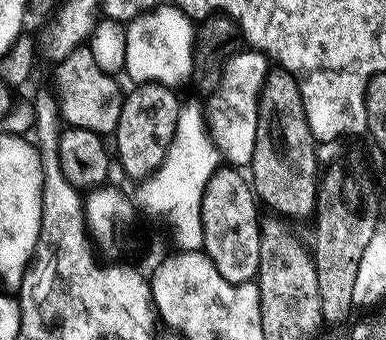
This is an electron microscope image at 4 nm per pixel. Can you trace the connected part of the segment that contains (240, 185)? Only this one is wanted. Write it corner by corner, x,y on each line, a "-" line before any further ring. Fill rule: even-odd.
217,168
202,196
202,250
213,261
223,279
238,285
251,282
260,273
260,231
262,221
256,211
258,199
239,169

